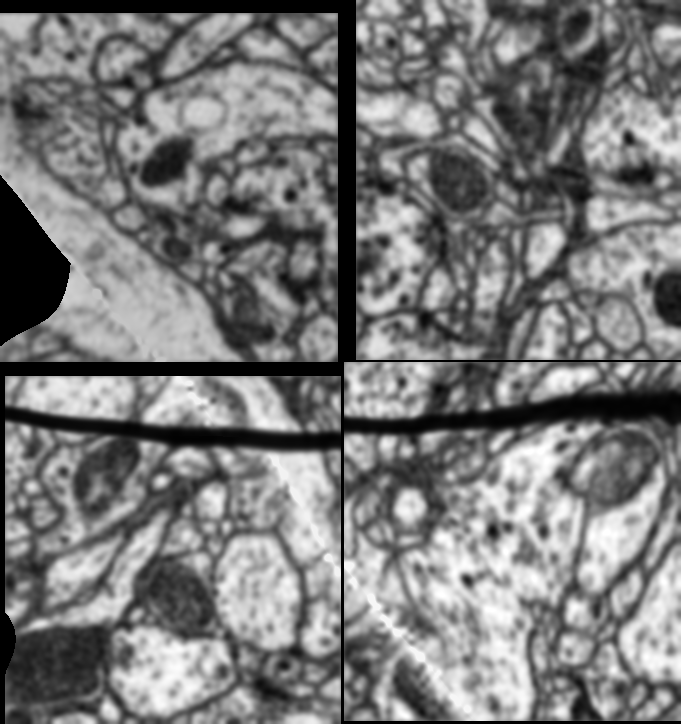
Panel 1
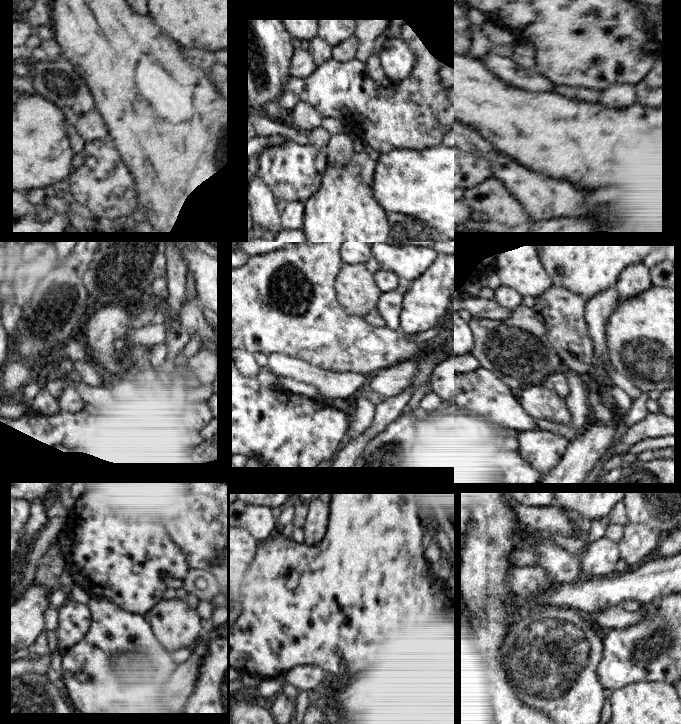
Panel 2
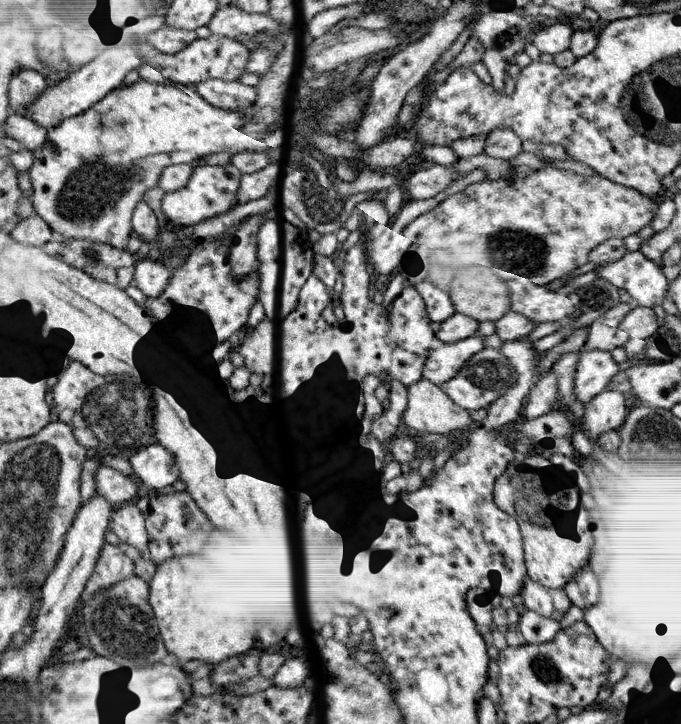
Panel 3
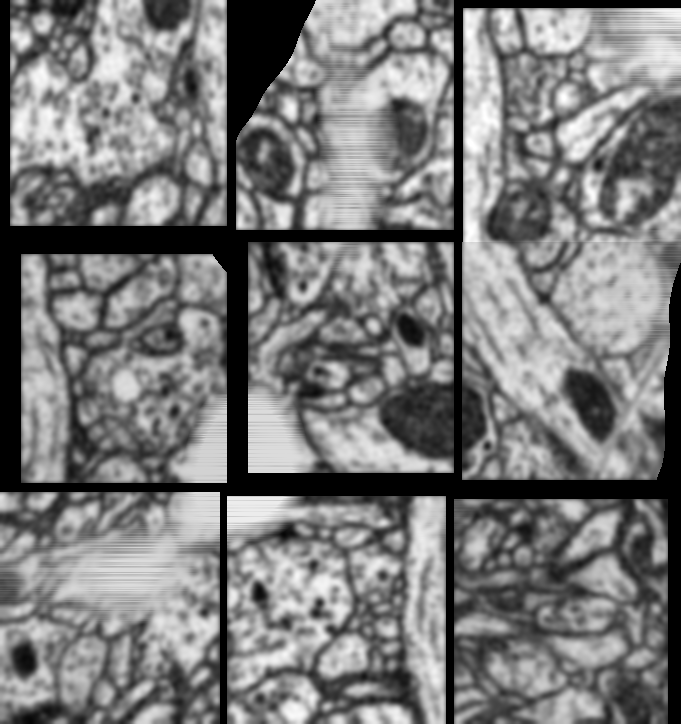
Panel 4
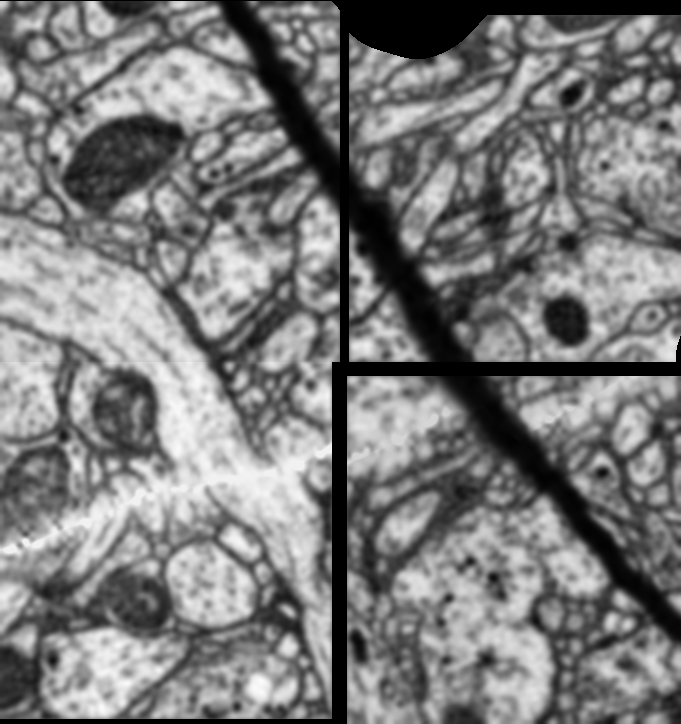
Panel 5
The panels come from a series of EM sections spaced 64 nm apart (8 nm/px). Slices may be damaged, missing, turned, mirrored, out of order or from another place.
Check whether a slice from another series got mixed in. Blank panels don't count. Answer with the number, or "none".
none

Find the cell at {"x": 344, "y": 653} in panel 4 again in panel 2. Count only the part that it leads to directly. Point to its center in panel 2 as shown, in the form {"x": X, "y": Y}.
{"x": 175, "y": 623}

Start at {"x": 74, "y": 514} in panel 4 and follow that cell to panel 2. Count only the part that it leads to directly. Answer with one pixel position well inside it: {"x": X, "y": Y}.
{"x": 539, "y": 447}

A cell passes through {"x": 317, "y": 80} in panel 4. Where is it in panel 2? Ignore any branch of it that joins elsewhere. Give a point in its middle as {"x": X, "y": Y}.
{"x": 519, "y": 268}

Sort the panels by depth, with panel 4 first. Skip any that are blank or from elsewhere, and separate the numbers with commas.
4, 5, 3, 1, 2

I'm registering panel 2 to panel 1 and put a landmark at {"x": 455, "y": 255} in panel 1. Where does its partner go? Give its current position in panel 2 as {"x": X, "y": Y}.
{"x": 56, "y": 642}

